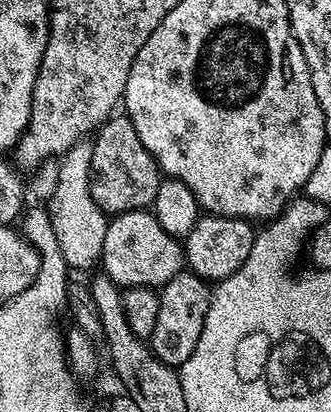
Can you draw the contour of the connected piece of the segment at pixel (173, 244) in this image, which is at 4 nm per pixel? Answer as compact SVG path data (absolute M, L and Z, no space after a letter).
M153 210L125 211L113 216L108 222L100 267L119 288L161 289L169 279L183 271L184 247L179 240L160 229L160 221L156 221Z

